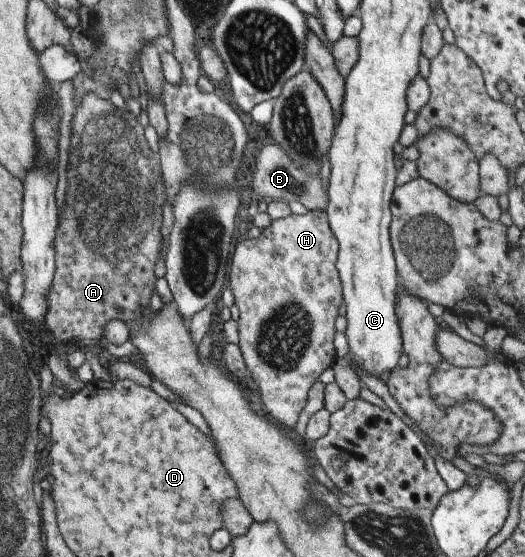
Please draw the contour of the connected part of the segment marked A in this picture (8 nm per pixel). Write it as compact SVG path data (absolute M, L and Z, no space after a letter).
M94 92L84 94L75 108L66 167L69 187L54 242L55 272L44 324L58 340L71 346L75 338L92 340L98 346L110 320L131 324L140 320L142 310L150 306L158 280L154 268L163 252L160 230L166 192L158 154L150 148L136 116Z

